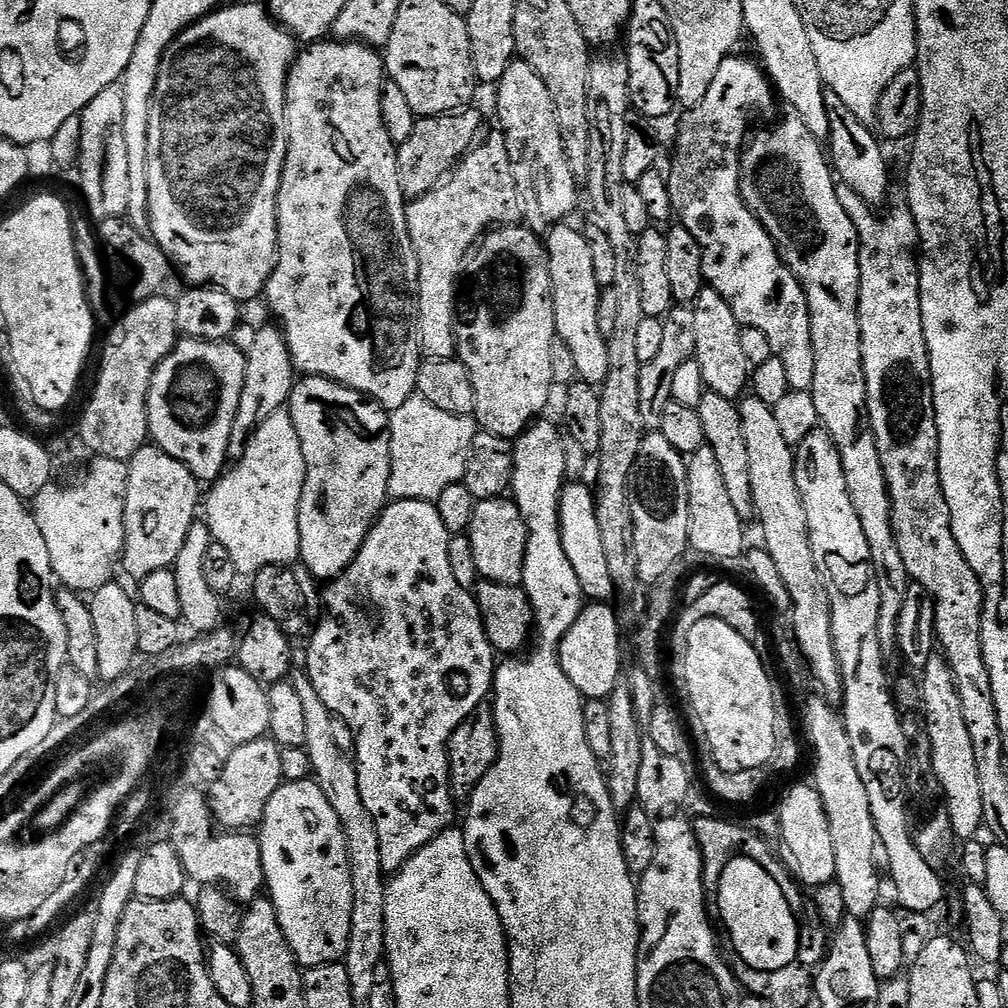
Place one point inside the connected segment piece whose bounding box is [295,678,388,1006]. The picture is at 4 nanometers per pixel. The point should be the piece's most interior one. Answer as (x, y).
(335, 771)

